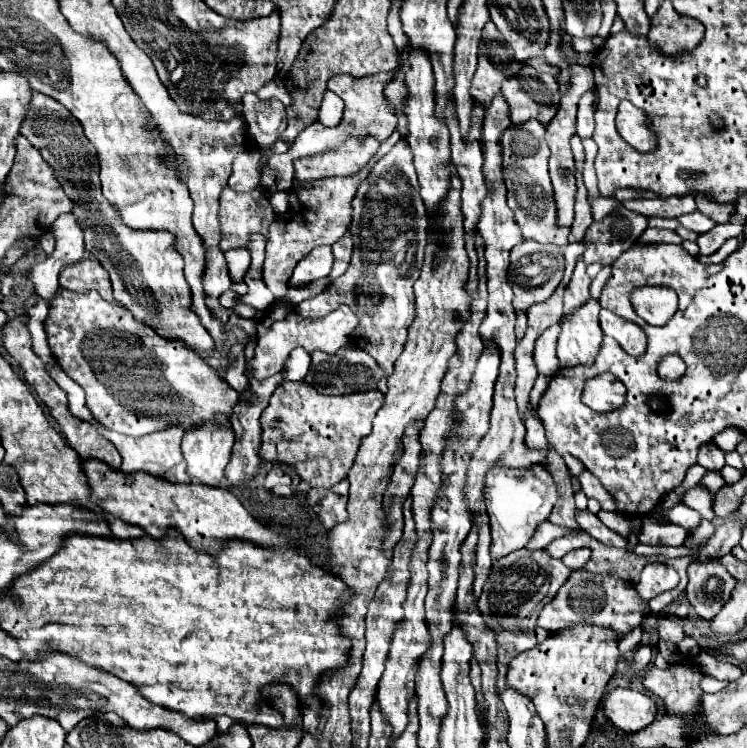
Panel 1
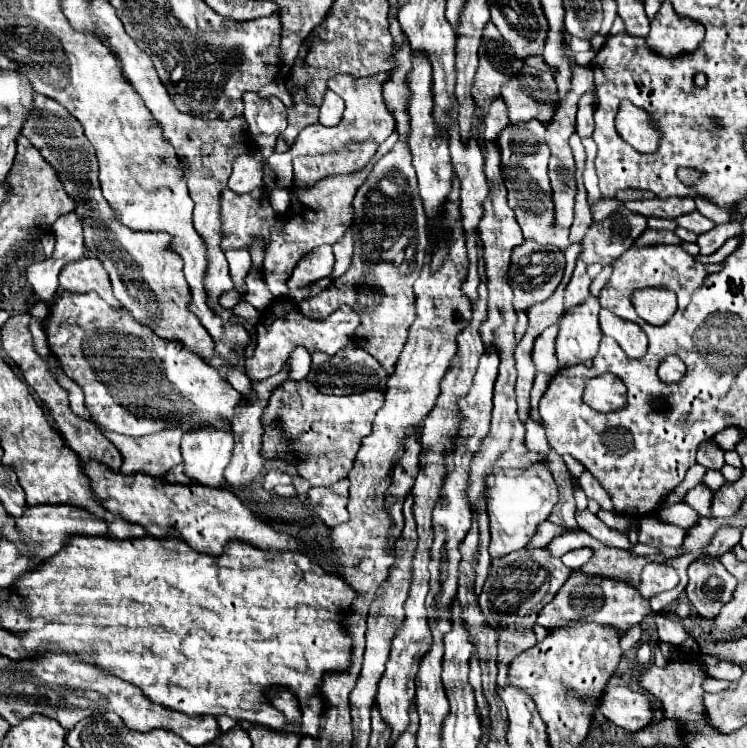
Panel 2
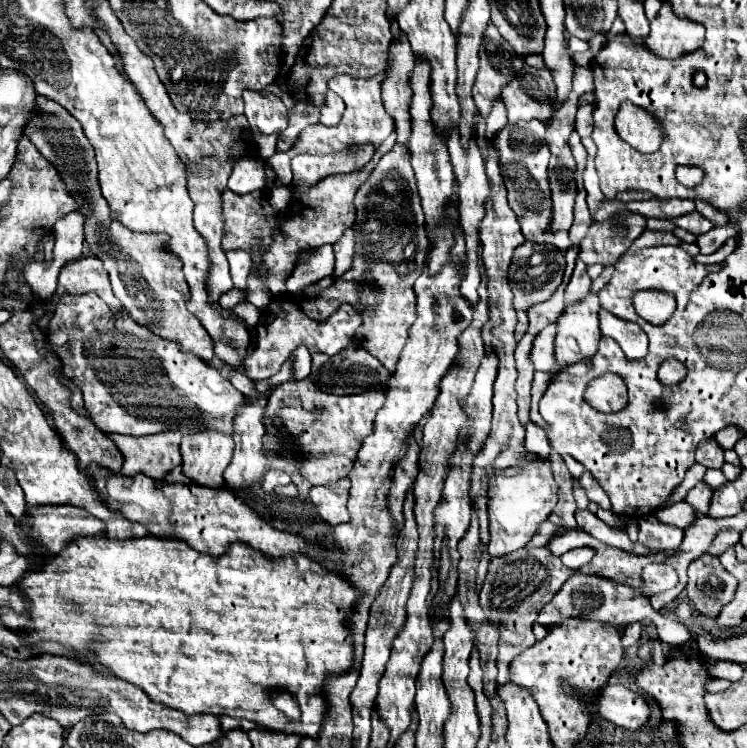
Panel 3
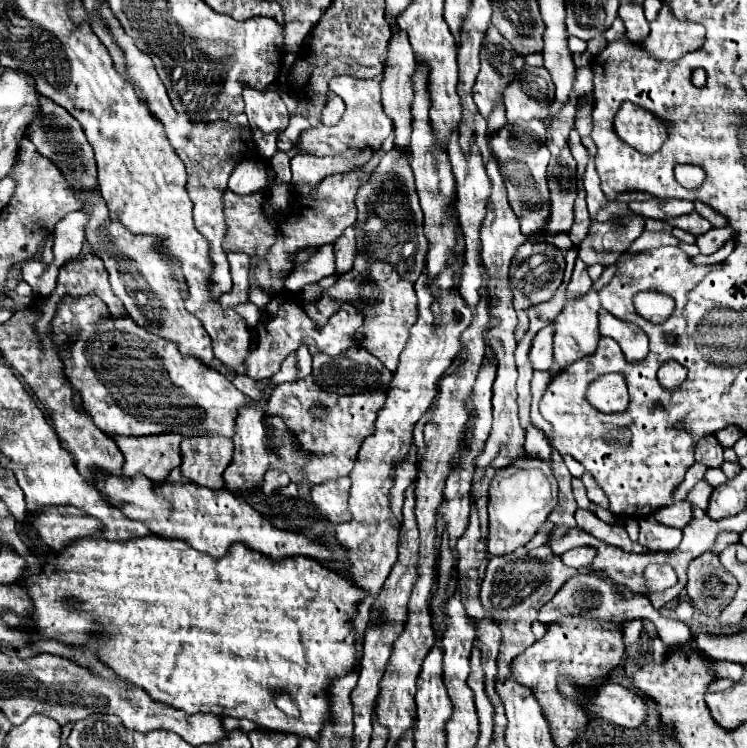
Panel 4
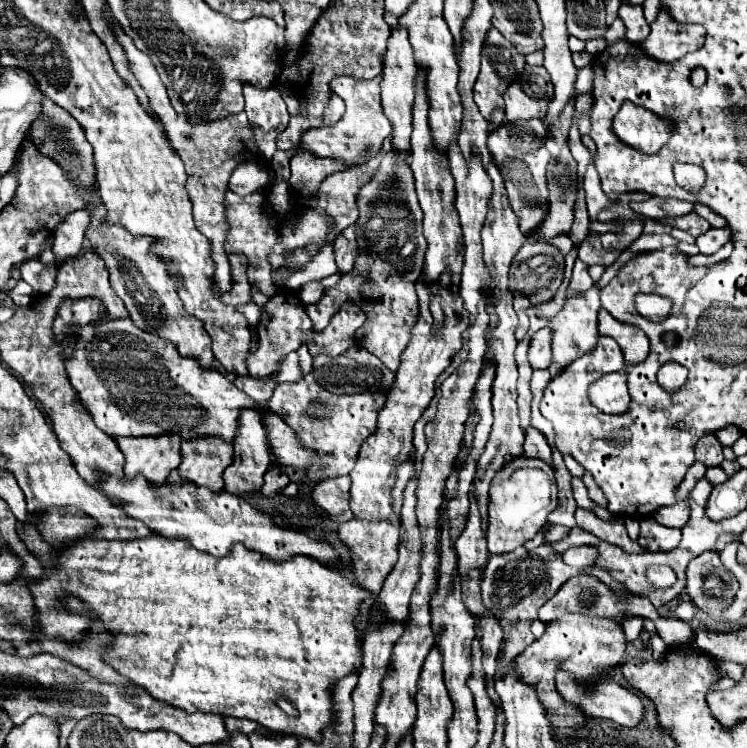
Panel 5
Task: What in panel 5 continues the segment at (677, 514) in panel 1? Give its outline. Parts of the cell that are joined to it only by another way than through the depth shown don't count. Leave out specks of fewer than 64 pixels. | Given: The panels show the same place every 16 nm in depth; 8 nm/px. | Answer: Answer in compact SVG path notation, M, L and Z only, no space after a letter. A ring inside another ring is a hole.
M684 500L684 502L676 502L674 506L660 508L654 512L654 518L660 524L672 526L672 528L684 528L686 522L690 520L690 504Z

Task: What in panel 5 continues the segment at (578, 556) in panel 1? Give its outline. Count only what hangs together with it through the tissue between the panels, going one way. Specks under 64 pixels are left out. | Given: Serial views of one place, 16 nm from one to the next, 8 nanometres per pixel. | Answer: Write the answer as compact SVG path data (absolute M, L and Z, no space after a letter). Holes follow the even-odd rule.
M578 546L578 548L570 548L562 554L562 560L572 566L572 568L588 568L592 566L592 562L596 560L598 550L594 546Z

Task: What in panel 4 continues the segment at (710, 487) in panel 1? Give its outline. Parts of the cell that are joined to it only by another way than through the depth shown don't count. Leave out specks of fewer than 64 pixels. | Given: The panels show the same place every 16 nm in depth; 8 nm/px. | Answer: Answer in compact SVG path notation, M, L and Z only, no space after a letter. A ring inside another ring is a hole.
M708 468L708 470L706 470L706 476L704 476L704 480L706 480L706 482L712 486L712 488L716 488L716 486L724 484L726 476L724 476L724 472L722 472L720 468Z

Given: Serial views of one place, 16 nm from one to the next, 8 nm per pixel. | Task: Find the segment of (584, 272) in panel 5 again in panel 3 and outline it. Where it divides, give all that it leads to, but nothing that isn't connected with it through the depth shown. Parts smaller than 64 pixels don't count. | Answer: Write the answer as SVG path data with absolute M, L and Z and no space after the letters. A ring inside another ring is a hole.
M578 258L576 260L576 268L574 268L574 274L570 278L570 284L566 286L565 300L566 305L572 304L572 302L580 302L584 300L588 294L590 294L590 276L586 274L586 264Z

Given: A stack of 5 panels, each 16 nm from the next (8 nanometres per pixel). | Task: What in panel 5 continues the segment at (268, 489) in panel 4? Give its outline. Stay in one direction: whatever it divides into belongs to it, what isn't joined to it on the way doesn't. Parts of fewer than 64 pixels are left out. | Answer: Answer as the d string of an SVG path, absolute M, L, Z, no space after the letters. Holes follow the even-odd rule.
M268 470L264 474L264 486L262 486L262 494L264 496L274 496L280 488L288 486L290 484L290 478L286 472L282 470Z

